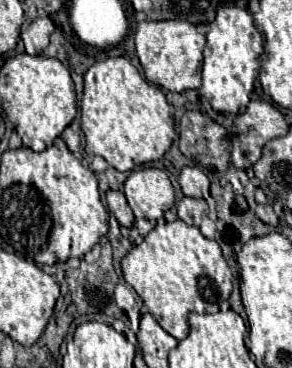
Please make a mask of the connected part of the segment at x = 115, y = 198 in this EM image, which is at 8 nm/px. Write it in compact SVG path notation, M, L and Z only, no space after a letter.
M107 191L107 195L105 195L105 199L107 199L107 207L109 207L109 211L117 217L117 221L121 223L121 225L125 225L125 227L131 227L133 225L133 211L131 211L131 207L127 205L127 199L125 199L125 195L121 193L121 191Z

